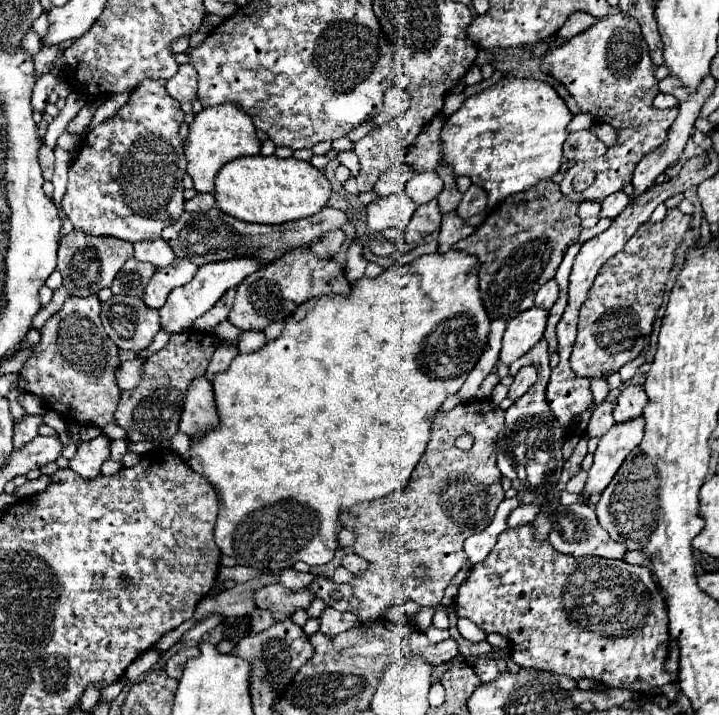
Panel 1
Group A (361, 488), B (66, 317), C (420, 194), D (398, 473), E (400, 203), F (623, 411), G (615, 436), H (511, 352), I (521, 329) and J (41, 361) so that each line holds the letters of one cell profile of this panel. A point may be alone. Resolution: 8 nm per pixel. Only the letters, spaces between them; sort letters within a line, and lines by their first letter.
A D
B J
C
E
F
G
H I

